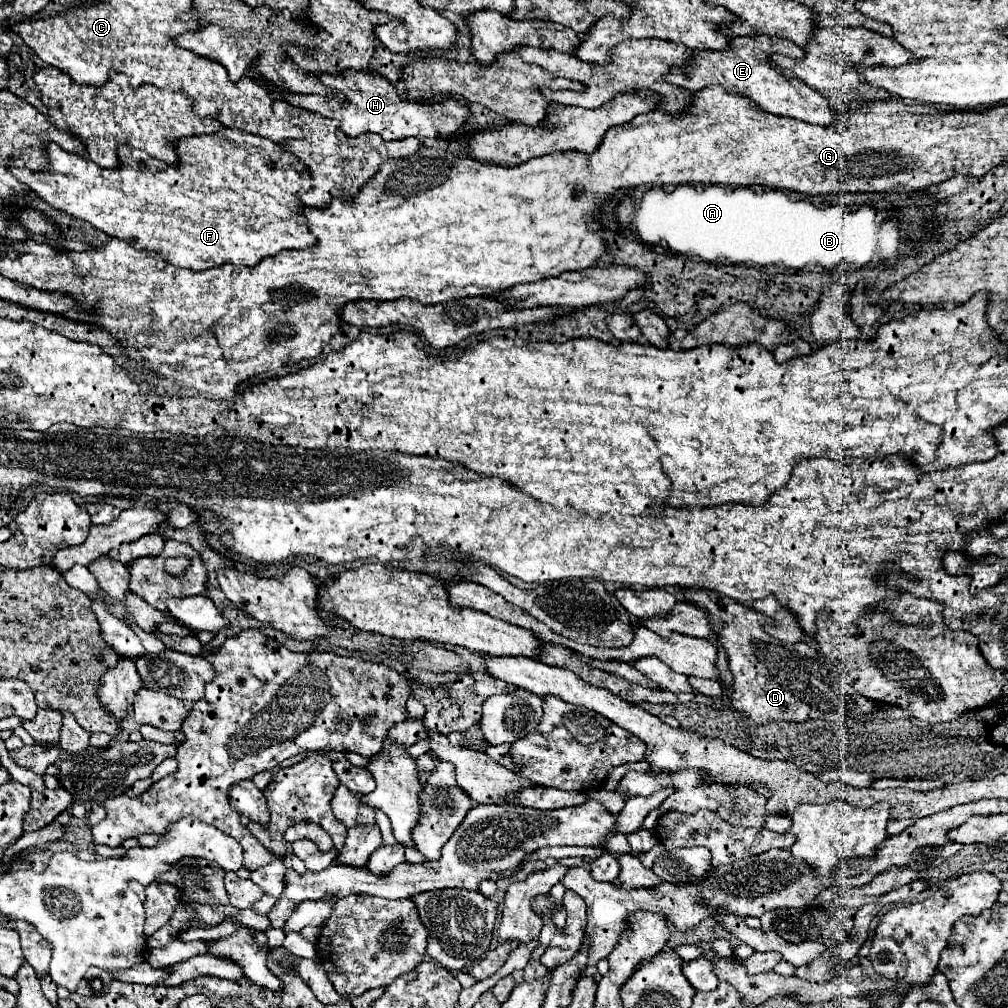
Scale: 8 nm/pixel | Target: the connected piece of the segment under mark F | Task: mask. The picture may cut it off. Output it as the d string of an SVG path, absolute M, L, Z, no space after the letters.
M223 127L215 135L185 137L177 141L179 167L165 165L163 161L131 147L121 147L117 155L121 161L119 169L101 169L97 163L67 153L51 143L49 171L29 171L23 167L13 169L13 175L55 209L83 219L109 237L123 239L133 245L133 249L157 255L175 267L195 271L207 271L225 263L255 267L261 259L273 257L283 249L317 245L317 237L309 231L303 215L305 205L301 205L301 199L297 197L311 173L305 169L303 161L273 141Z

